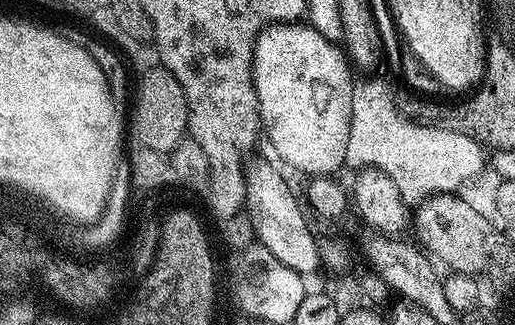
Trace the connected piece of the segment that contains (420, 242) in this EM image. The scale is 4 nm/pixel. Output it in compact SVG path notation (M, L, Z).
M431 193L419 203L422 204L412 211L412 231L414 227L413 238L417 246L431 260L450 267L446 269L451 272L472 276L477 276L478 271L485 272L485 259L492 255L490 243L486 240L490 235L491 224L480 219L466 204L450 199L445 193Z

